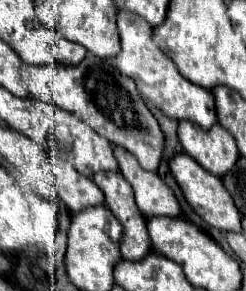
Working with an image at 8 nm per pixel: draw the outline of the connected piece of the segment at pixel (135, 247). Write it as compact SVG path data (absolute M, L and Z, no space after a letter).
M100 171L94 181L104 193L106 207L122 223L124 233L120 241L122 259L140 259L150 253L150 239L146 231L146 217L134 203L134 193L128 181L118 171Z

